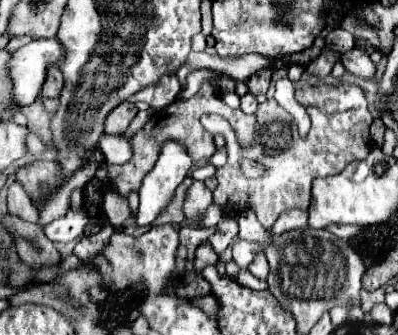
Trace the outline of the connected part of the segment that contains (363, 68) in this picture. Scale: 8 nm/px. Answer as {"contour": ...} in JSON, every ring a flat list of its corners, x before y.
{"contour":[[359,42,353,50,349,50,347,54,343,54,341,62,343,62,345,70,351,72,351,74,357,74,357,76,367,78,367,80,375,76,375,64,369,58,365,42]]}

